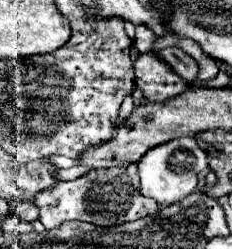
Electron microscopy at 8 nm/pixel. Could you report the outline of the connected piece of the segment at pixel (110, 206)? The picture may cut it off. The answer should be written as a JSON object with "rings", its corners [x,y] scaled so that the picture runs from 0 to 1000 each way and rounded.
{"rings":[[[586,655],[526,663],[526,671],[483,671],[483,679],[431,679],[431,687],[388,687],[345,719],[319,727],[250,727],[216,767],[172,767],[147,791],[147,815],[172,847],[172,888],[198,920],[233,920],[276,888],[379,888],[405,904],[440,912],[483,912],[517,904],[543,888],[586,888],[629,863],[664,863],[664,847],[690,847],[681,815],[664,799],[621,791],[595,767],[595,679]]]}

